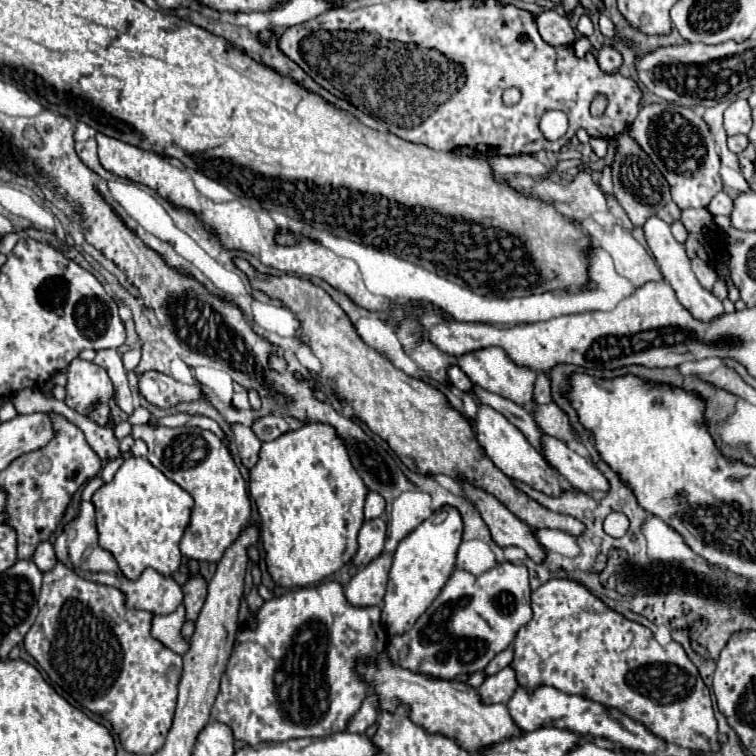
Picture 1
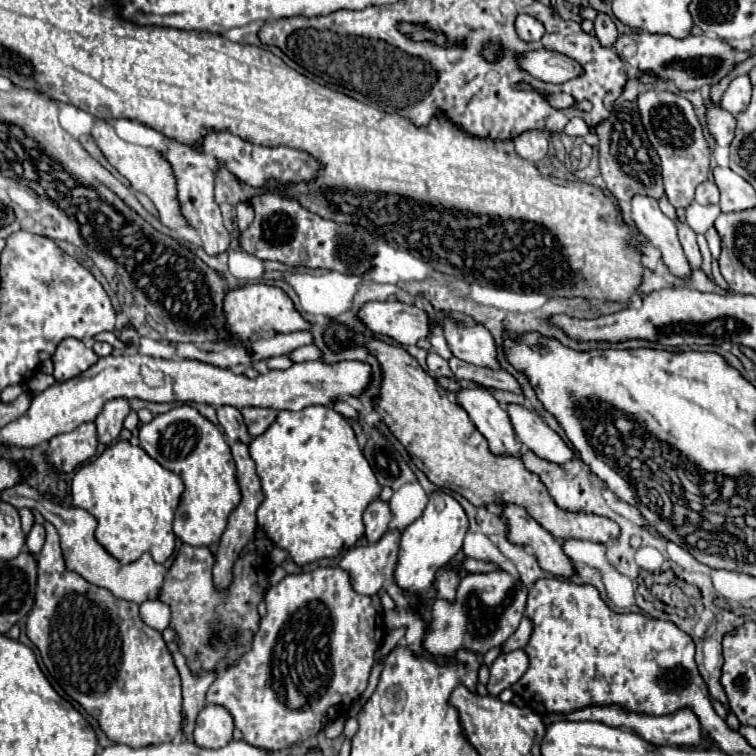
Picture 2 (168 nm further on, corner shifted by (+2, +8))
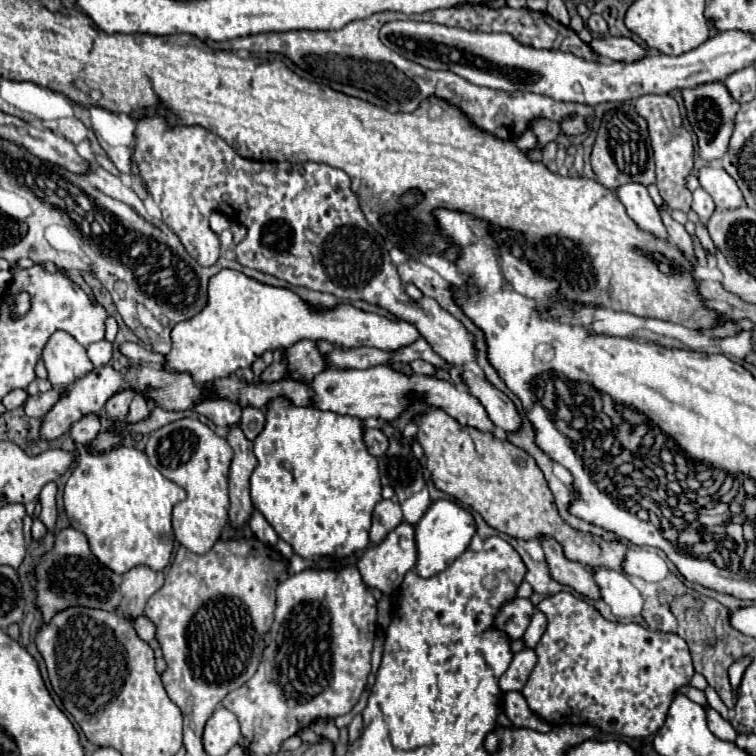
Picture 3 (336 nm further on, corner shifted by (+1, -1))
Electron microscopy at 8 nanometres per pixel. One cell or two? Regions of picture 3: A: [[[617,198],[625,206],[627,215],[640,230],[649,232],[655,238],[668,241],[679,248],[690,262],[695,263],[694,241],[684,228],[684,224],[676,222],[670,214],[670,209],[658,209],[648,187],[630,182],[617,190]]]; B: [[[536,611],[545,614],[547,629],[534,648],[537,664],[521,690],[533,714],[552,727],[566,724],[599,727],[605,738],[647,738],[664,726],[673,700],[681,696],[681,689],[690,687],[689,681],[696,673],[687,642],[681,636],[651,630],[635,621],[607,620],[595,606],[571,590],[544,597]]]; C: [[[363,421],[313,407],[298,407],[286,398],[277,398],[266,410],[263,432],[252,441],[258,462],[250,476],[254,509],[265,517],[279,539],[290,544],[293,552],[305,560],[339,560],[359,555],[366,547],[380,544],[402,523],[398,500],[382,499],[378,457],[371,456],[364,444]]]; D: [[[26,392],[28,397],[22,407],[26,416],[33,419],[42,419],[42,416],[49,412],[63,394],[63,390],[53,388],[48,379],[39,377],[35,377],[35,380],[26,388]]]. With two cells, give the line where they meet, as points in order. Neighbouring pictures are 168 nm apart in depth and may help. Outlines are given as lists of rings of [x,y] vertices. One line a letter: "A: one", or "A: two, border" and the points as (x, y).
A: two, border (660, 209), (661, 221), (668, 233), (668, 240)
B: one
C: two, border (382, 499), (372, 510), (371, 525), (368, 529), (368, 537), (371, 544)
D: two, border (52, 388), (44, 392), (28, 395)

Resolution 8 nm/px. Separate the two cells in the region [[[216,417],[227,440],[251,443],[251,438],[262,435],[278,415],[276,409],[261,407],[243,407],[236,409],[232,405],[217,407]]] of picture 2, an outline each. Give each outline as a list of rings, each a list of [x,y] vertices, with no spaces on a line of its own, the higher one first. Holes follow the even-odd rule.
[[[223,405],[215,410],[219,426],[227,436],[228,441],[251,443],[251,437],[248,435],[243,418],[241,418],[241,409],[236,409],[232,405]]]
[[[243,407],[241,410],[241,418],[243,418],[246,430],[248,430],[248,435],[251,438],[262,435],[274,422],[277,415],[278,411],[270,408]]]

